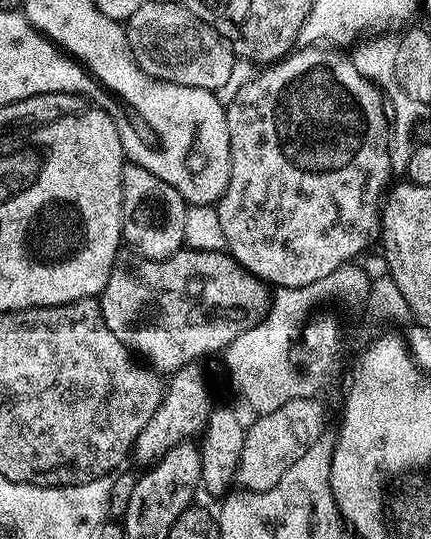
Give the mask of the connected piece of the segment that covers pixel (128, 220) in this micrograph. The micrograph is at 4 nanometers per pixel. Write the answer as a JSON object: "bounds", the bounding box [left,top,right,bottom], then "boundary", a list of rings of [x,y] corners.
{"bounds":[121,163,188,260],"boundary":[[[124,163],[121,174],[123,183],[123,238],[132,244],[138,255],[148,260],[163,260],[184,247],[185,214],[188,203],[169,182],[149,174],[145,166]]]}

